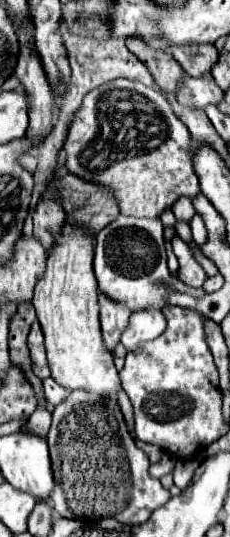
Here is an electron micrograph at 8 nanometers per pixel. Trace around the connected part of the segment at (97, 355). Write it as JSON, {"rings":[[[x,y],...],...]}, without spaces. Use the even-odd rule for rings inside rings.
{"rings":[[[65,223],[63,235],[47,257],[45,275],[35,287],[33,307],[45,335],[51,377],[69,391],[81,389],[101,399],[117,399],[121,381],[113,365],[113,355],[105,349],[101,339],[97,281],[93,275],[93,241],[87,231]]]}

